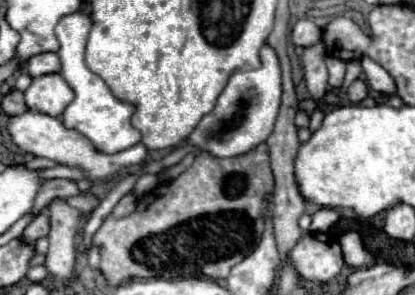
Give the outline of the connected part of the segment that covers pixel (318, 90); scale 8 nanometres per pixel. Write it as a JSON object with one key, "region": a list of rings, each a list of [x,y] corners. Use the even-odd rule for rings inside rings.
{"region":[[[322,40],[304,48],[304,54],[302,54],[304,78],[306,78],[306,84],[308,84],[308,92],[312,94],[312,98],[318,100],[320,108],[324,108],[324,102],[320,98],[324,96],[326,86],[328,86],[326,84],[328,72],[326,72],[324,58],[326,58],[326,46],[324,46]]]}

